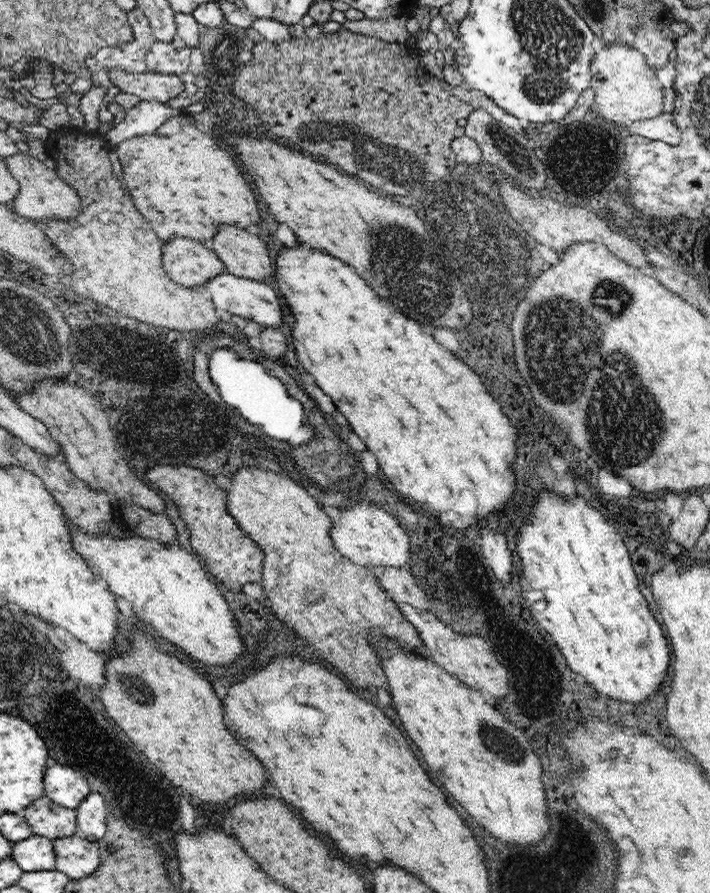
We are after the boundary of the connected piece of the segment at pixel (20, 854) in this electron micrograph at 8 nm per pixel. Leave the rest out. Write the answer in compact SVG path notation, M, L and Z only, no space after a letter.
M32 835L26 840L13 843L11 857L23 872L38 872L55 869L53 840L45 836Z

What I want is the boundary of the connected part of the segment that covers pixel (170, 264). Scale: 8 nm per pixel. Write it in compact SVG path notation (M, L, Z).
M185 236L162 243L162 267L166 274L186 289L205 289L206 280L228 273L224 261L208 244Z

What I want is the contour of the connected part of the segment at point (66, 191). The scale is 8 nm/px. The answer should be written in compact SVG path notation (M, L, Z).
M18 152L16 156L4 157L4 160L12 176L20 183L20 192L14 196L12 208L18 216L44 222L46 218L48 220L50 218L72 220L78 214L82 214L82 205L80 205L80 197L78 197L76 189L66 184L62 177L46 167L34 155Z

